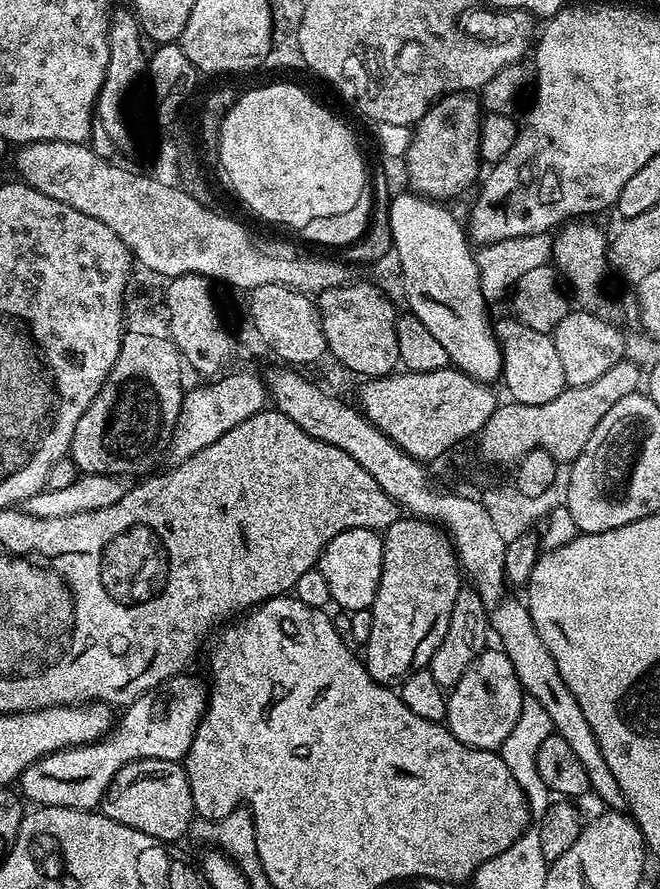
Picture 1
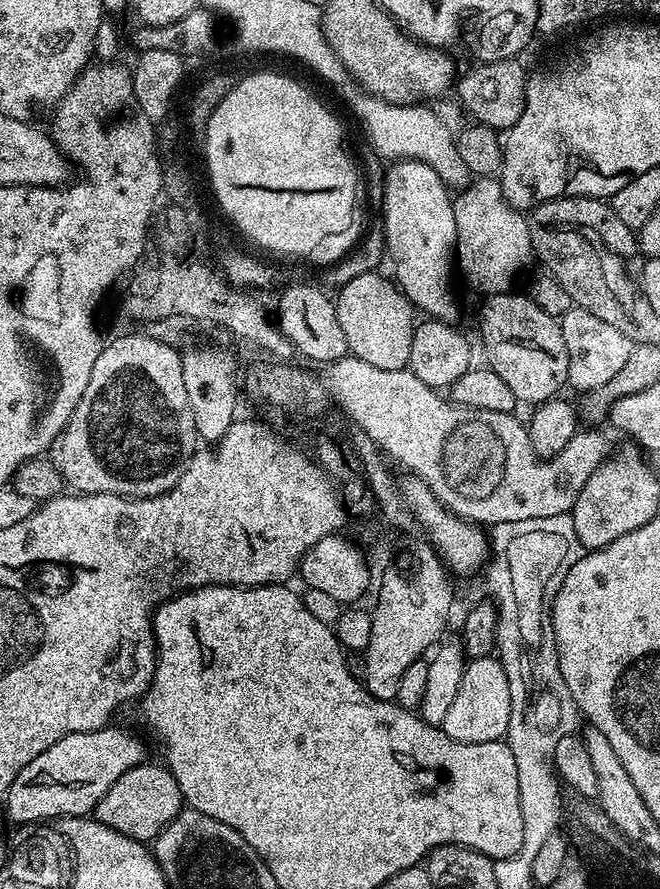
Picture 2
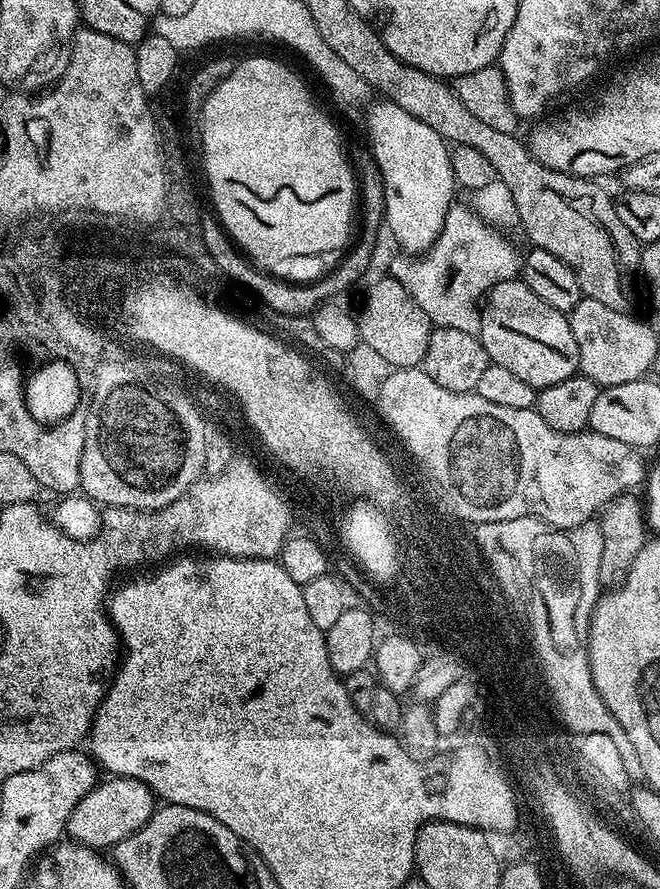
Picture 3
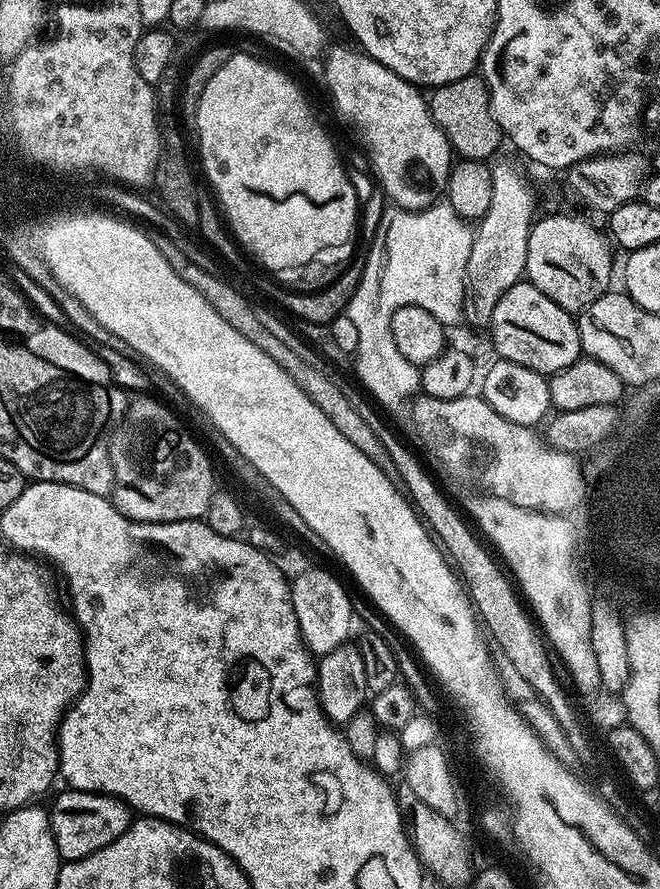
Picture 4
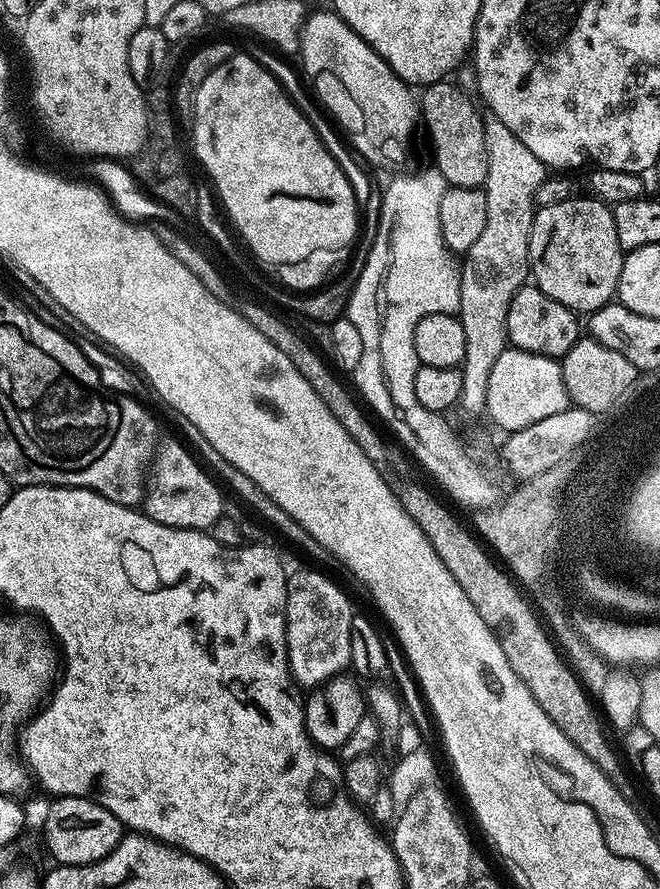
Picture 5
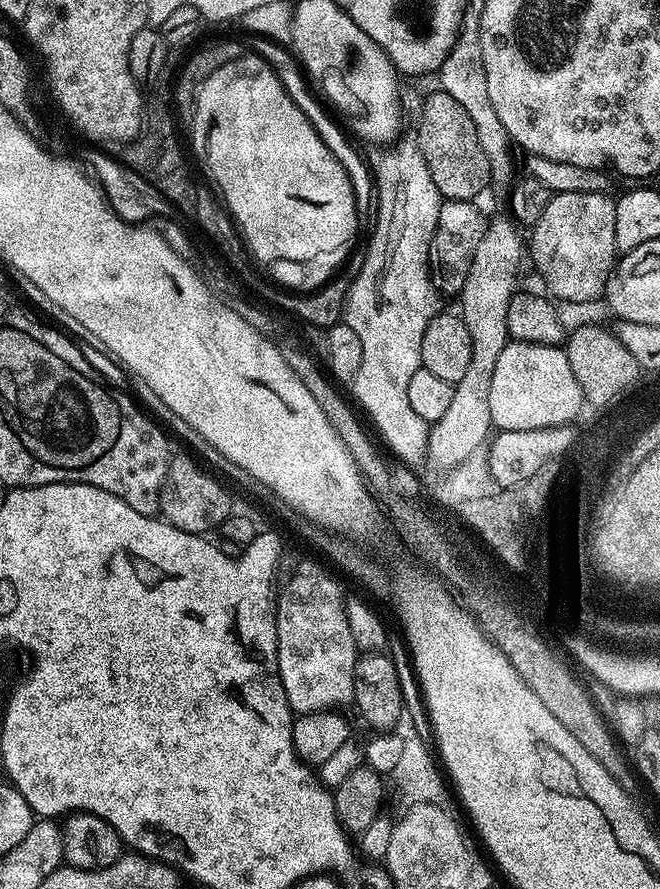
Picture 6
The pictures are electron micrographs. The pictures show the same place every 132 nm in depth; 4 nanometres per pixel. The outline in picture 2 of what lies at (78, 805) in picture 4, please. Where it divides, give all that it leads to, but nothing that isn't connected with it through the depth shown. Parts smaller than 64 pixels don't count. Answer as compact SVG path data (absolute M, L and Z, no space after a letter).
M145 762L126 770L126 774L106 790L94 810L94 816L100 823L110 826L110 830L118 830L118 834L126 834L141 842L152 842L181 810L180 787L172 773L163 763Z

